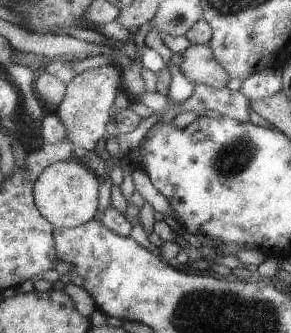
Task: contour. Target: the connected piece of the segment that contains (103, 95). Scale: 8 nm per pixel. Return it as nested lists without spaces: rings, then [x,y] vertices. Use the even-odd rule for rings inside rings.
[[[109,64],[82,72],[68,85],[65,99],[58,106],[57,114],[68,131],[66,138],[71,143],[87,151],[96,150],[97,142],[101,138],[103,140],[107,134],[107,124],[111,120],[121,82],[120,71],[113,64]]]

